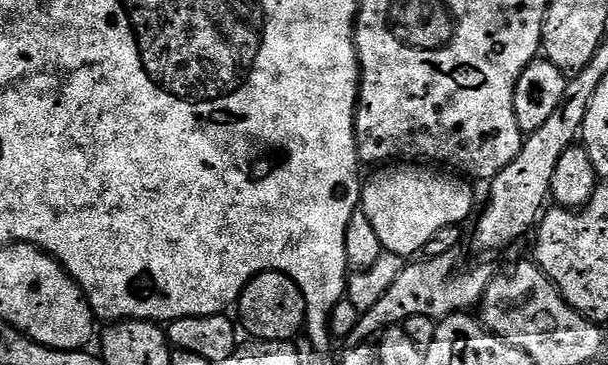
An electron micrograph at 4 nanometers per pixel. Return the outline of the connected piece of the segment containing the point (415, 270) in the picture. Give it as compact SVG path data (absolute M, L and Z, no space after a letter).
M446 256L410 261L405 270L399 272L399 280L395 280L395 284L387 288L387 293L370 310L364 311L358 317L355 328L349 333L348 345L363 346L372 343L390 326L401 326L411 320L411 316L427 316L440 320L480 307L481 298L491 281L491 273L489 274L487 267L477 266L474 270L465 270L460 274L457 270L453 271L453 260L452 257Z

